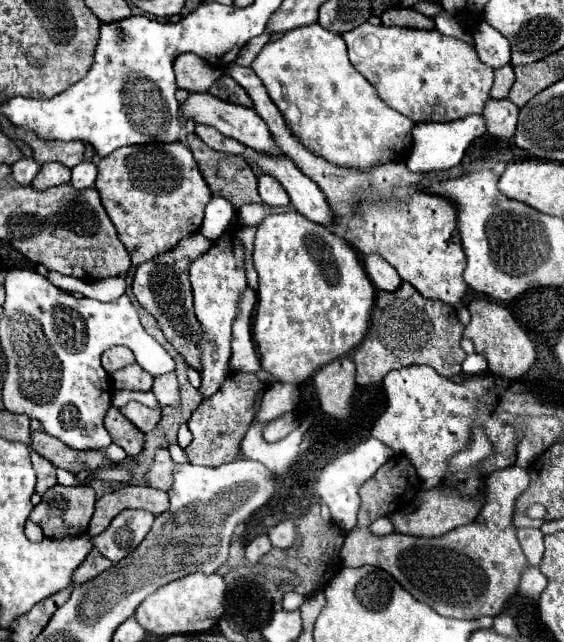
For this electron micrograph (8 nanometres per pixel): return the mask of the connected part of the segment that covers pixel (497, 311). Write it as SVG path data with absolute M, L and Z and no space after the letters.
M475 298L469 304L469 312L471 312L471 322L465 326L463 336L473 340L475 352L487 358L489 372L505 378L513 378L513 380L521 378L533 366L537 356L535 346L529 340L527 332L515 322L515 318L507 308L503 308L501 304L489 298Z

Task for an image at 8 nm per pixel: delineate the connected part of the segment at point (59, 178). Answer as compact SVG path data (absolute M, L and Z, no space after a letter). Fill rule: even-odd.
M47 162L41 166L39 174L33 178L31 186L35 190L47 190L51 186L67 184L71 180L71 170L59 162Z

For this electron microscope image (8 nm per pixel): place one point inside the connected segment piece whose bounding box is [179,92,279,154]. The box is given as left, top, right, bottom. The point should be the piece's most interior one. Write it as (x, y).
(242, 124)

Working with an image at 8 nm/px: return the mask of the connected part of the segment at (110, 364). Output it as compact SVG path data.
M113 346L109 348L107 352L103 352L103 368L111 374L123 366L129 366L131 362L135 362L135 356L129 348L123 348L123 346Z

